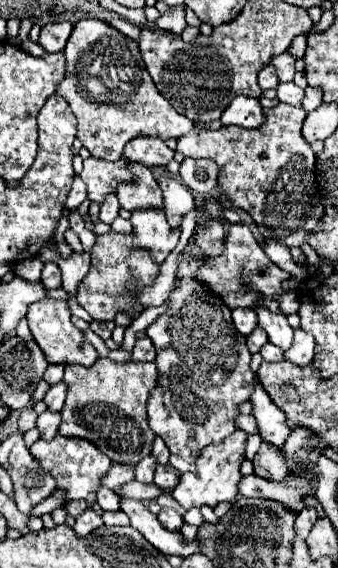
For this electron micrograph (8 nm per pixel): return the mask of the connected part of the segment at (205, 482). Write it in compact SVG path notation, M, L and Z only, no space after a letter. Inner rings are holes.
M235 430L231 436L227 436L223 442L219 444L209 444L197 464L195 472L183 472L181 474L181 482L175 486L175 490L171 492L173 498L185 508L201 508L201 506L211 506L215 508L219 502L233 502L237 496L237 484L241 480L241 462L245 460L245 440L247 434L243 430Z

